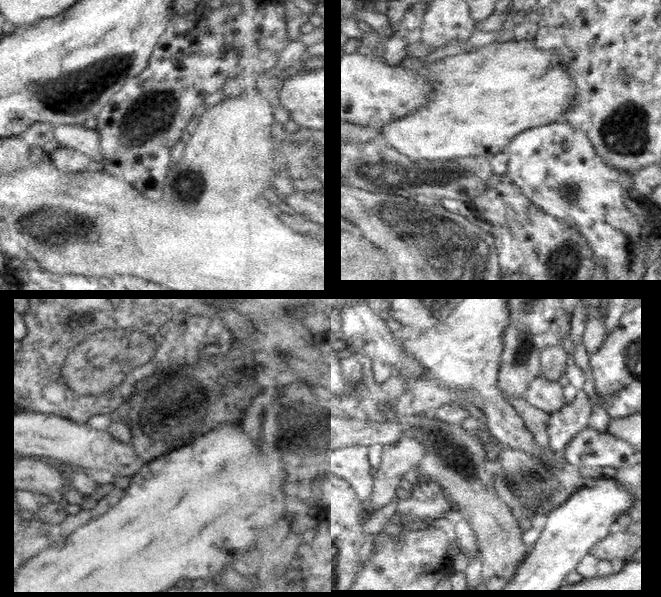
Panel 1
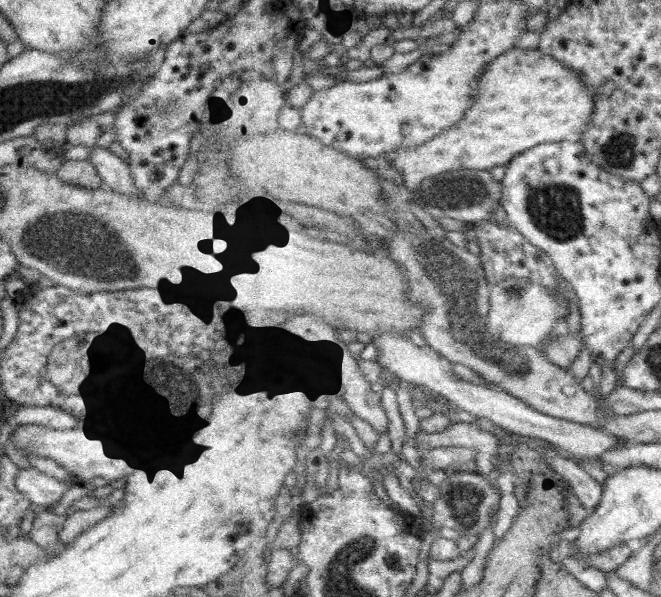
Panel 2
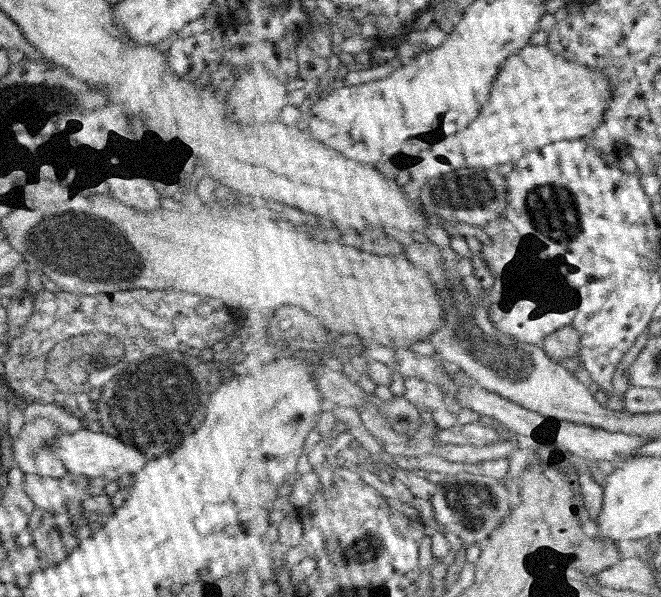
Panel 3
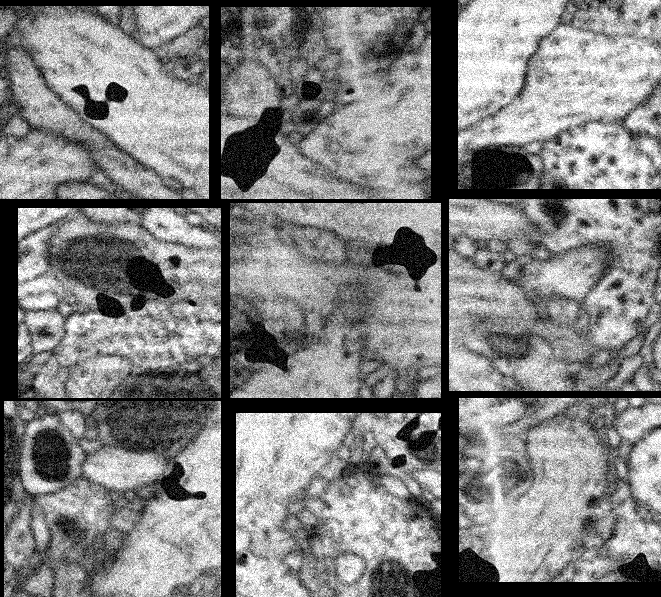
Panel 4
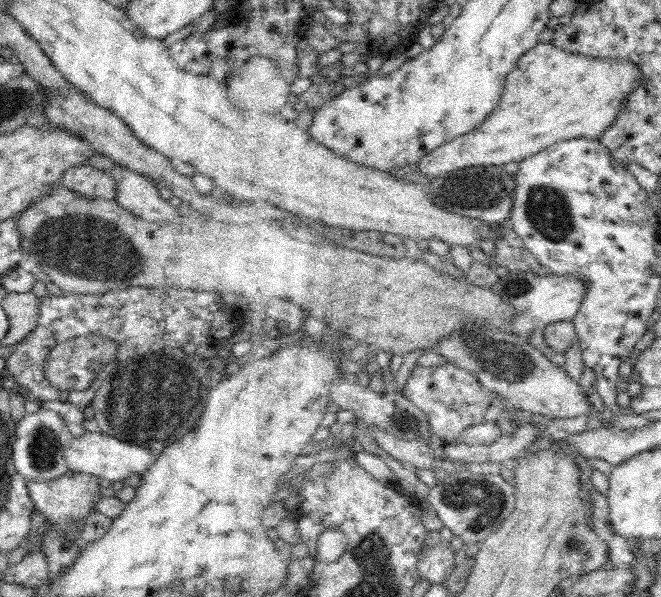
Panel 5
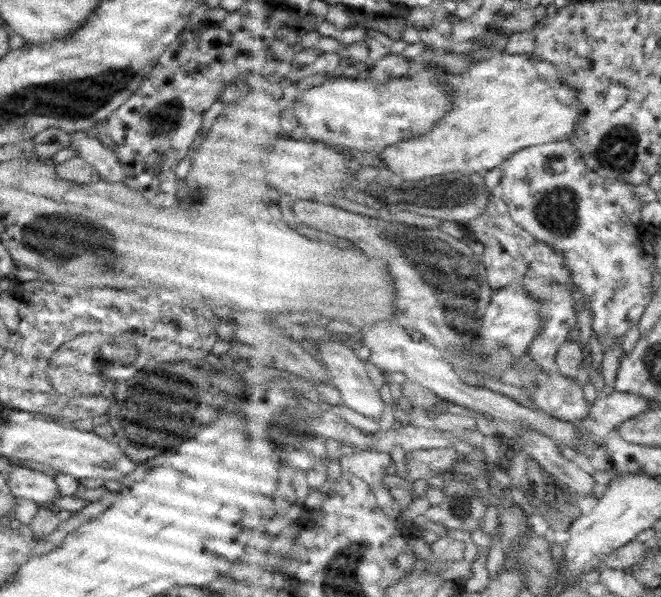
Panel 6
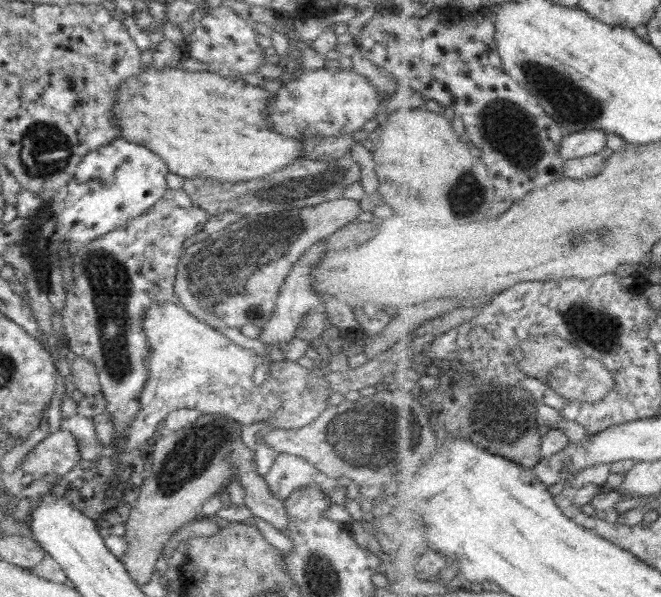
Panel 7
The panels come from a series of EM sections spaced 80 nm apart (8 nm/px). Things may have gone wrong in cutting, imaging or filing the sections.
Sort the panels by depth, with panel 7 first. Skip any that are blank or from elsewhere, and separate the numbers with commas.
7, 1, 6, 2, 3, 5, 4

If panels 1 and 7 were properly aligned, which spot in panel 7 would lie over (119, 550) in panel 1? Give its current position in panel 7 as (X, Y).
(554, 555)

